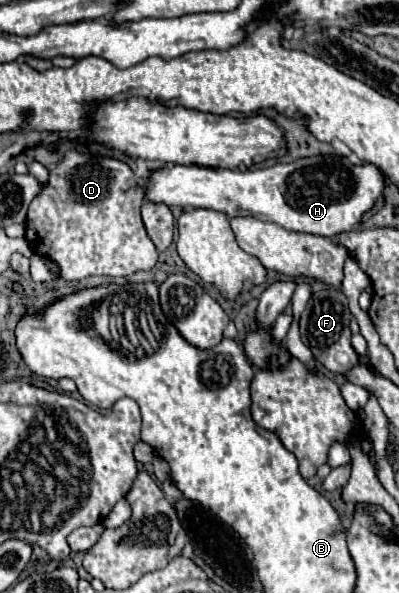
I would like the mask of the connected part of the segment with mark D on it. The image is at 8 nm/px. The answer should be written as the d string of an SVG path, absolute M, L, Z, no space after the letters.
M69 150L63 162L51 170L49 182L29 206L25 234L27 242L41 256L55 260L59 266L59 274L65 280L81 280L91 274L129 276L137 270L151 270L159 255L141 222L143 188L143 178L137 178L125 162L93 156L89 152Z

